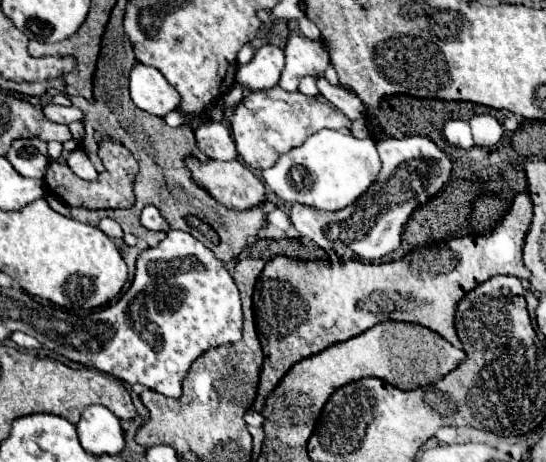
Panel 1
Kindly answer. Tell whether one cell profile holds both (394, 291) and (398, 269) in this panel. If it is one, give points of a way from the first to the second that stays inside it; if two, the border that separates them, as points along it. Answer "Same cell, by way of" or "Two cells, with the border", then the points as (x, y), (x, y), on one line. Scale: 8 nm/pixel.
Same cell, by way of (395, 281)

